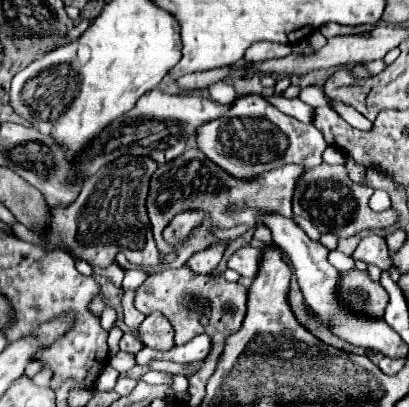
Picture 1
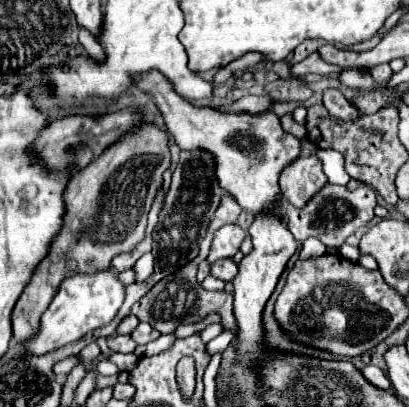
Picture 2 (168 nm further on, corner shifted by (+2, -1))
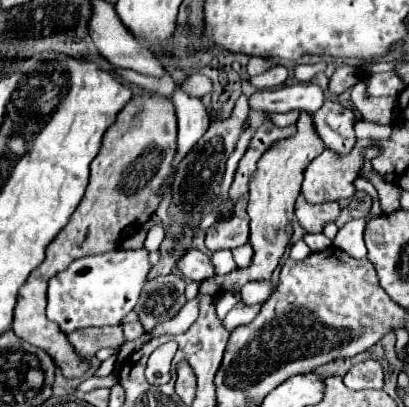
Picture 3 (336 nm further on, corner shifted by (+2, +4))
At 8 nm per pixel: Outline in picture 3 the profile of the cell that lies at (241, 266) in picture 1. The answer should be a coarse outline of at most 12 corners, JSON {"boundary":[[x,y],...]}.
{"boundary":[[188,249],[178,259],[184,279],[204,281],[214,277],[210,257]]}

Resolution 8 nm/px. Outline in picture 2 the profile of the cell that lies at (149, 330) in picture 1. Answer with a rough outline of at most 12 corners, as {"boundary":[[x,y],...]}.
{"boundary":[[140,322],[132,332],[136,344],[148,344],[160,336],[150,324]]}

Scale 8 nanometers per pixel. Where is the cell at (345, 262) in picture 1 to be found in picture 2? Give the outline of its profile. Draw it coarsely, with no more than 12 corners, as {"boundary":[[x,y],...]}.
{"boundary":[[314,238],[304,240],[300,258],[318,258],[326,246]]}

